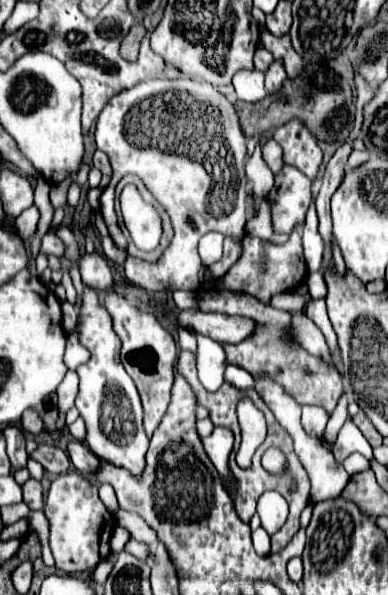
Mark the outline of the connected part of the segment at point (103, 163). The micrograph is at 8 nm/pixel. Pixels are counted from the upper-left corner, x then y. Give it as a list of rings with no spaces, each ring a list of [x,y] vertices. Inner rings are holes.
[[[97,150],[97,152],[95,152],[95,156],[93,156],[93,166],[95,166],[95,168],[99,168],[99,170],[101,170],[101,174],[103,174],[101,184],[99,184],[99,190],[103,190],[103,188],[109,184],[109,180],[111,180],[109,158],[105,156],[105,152],[101,152],[101,150]]]

